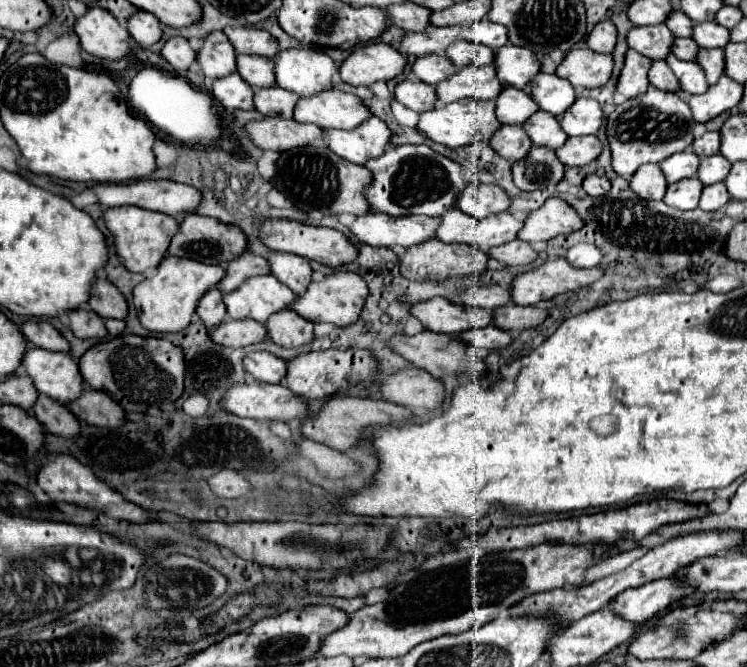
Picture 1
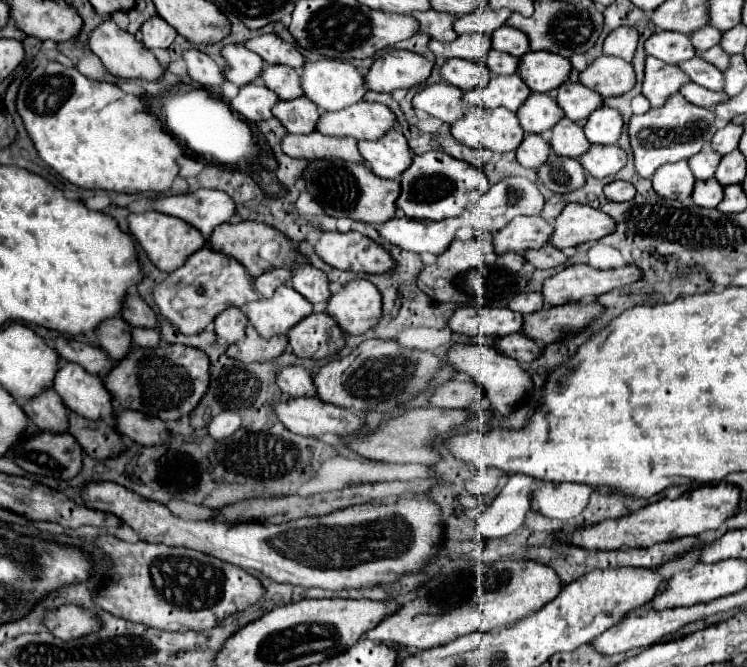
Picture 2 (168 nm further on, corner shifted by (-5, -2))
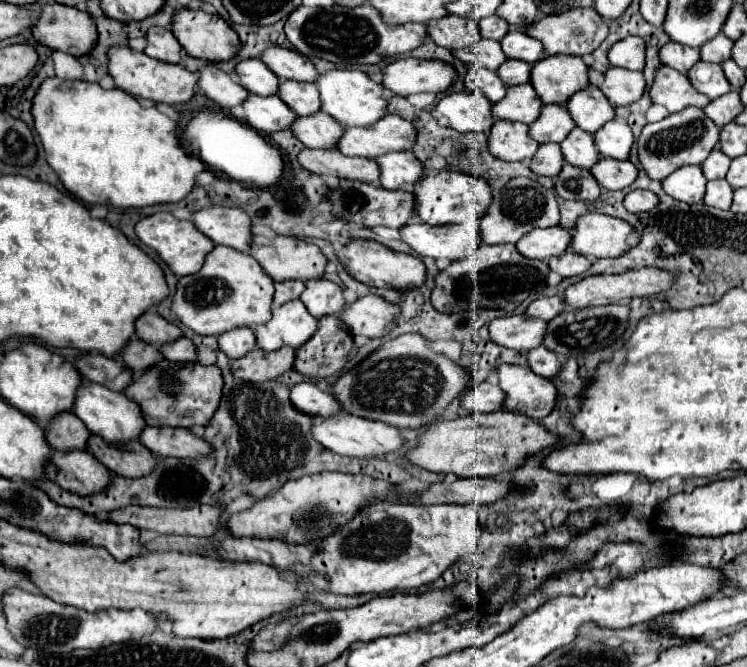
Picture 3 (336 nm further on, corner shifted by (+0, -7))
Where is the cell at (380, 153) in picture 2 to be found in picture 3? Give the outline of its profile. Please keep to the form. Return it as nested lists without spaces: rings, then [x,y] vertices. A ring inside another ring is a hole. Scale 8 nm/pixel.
[[[405,150],[405,152],[387,152],[385,156],[373,158],[379,166],[379,184],[387,190],[405,190],[413,192],[413,184],[423,176],[423,166],[417,162],[417,158]]]

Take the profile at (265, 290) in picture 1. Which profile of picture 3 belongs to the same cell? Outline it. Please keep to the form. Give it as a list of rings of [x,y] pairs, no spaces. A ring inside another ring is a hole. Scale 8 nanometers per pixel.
[[[291,300],[279,308],[273,308],[273,316],[265,324],[255,328],[257,346],[265,352],[273,352],[281,346],[299,348],[317,330],[317,318],[313,318],[301,300]]]

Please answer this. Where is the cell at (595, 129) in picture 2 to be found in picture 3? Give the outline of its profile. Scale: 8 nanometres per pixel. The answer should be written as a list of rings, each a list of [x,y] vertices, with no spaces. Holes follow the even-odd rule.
[[[609,120],[609,124],[605,124],[605,128],[599,128],[593,134],[593,142],[595,142],[599,154],[609,156],[609,158],[627,160],[635,138],[633,138],[631,128],[629,128],[627,122]]]

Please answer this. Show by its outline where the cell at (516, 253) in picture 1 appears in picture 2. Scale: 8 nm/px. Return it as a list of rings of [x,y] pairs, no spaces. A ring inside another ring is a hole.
[[[548,245],[548,247],[542,247],[542,249],[528,251],[526,261],[532,263],[534,267],[538,267],[538,269],[554,269],[558,265],[564,265],[568,261],[568,257],[560,249]]]

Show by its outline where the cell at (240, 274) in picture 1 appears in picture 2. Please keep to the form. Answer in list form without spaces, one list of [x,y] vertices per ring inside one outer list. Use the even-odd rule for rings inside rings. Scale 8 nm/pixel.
[[[274,269],[274,271],[266,271],[264,275],[256,277],[254,279],[254,285],[256,285],[256,291],[262,297],[272,297],[274,291],[280,285],[290,283],[290,279],[292,279],[292,271],[288,271],[288,269]]]

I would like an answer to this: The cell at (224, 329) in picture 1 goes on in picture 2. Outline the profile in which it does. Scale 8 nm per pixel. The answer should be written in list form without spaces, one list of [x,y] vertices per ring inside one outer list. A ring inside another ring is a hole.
[[[248,327],[246,339],[242,343],[234,343],[228,347],[228,355],[242,363],[264,363],[280,357],[286,351],[288,339],[286,335],[276,335],[274,339],[262,339],[254,327]]]

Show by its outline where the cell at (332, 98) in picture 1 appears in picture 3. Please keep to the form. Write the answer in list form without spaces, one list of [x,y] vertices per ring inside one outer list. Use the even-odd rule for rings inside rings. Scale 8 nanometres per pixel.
[[[385,114],[371,126],[343,126],[339,152],[345,156],[375,158],[391,150],[411,150],[415,144],[415,128],[411,122],[397,114]]]

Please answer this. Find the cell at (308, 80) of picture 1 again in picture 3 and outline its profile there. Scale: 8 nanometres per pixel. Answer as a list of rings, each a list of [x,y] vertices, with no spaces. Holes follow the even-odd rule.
[[[329,70],[315,80],[321,98],[321,110],[343,126],[369,126],[385,114],[385,88],[359,70]]]

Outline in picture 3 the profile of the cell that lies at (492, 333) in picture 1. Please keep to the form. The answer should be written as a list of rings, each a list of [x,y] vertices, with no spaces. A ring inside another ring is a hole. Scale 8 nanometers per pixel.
[[[543,346],[527,350],[527,352],[523,352],[523,356],[527,358],[531,372],[535,372],[537,376],[543,376],[543,378],[555,378],[561,368],[561,360]]]

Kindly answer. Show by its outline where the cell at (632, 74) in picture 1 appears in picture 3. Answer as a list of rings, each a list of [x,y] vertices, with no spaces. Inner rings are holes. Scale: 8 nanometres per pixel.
[[[659,66],[655,72],[655,80],[653,86],[649,90],[651,102],[653,104],[661,104],[665,106],[671,114],[679,112],[687,106],[697,106],[703,108],[705,104],[709,104],[711,100],[697,92],[691,84],[689,78],[669,66]]]

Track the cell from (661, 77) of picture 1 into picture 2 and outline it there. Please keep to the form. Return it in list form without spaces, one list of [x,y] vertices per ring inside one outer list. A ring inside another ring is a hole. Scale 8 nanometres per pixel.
[[[688,83],[686,87],[682,87],[680,91],[690,103],[698,105],[698,107],[704,107],[704,109],[714,109],[716,105],[728,101],[728,95],[726,93],[714,93],[714,91],[708,91],[708,89],[702,89],[698,87],[696,83]]]

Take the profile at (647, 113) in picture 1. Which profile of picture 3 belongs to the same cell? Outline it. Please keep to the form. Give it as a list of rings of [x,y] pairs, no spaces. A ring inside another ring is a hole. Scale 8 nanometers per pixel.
[[[685,108],[667,118],[647,124],[637,138],[637,156],[651,180],[663,180],[685,164],[701,164],[719,142],[719,128],[703,114],[701,108]]]

